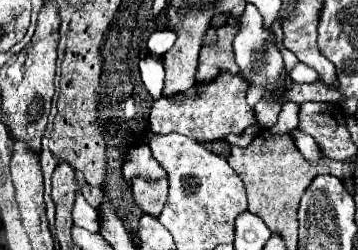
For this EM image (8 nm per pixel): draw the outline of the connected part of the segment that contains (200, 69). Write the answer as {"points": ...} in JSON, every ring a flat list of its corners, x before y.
{"points":[[223,25,217,29,217,41,215,45,203,45,197,65,197,81,199,83,211,83,219,73,239,73,239,67,235,63,233,53,233,37,239,25]]}

